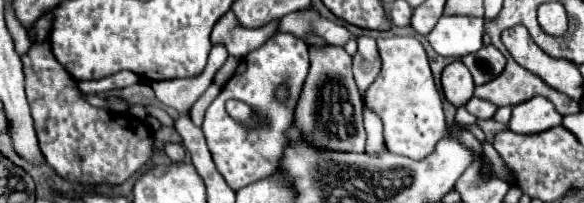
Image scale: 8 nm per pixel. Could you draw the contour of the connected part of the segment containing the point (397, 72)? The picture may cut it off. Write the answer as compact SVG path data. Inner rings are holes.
M410 36L378 40L382 46L382 70L366 92L366 104L384 122L384 142L390 152L424 160L442 138L450 138L424 46Z

